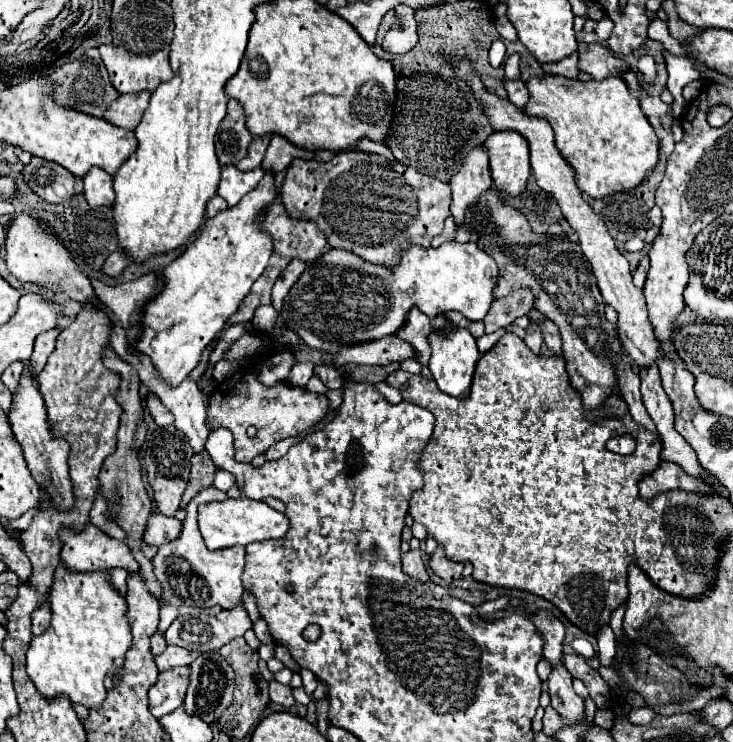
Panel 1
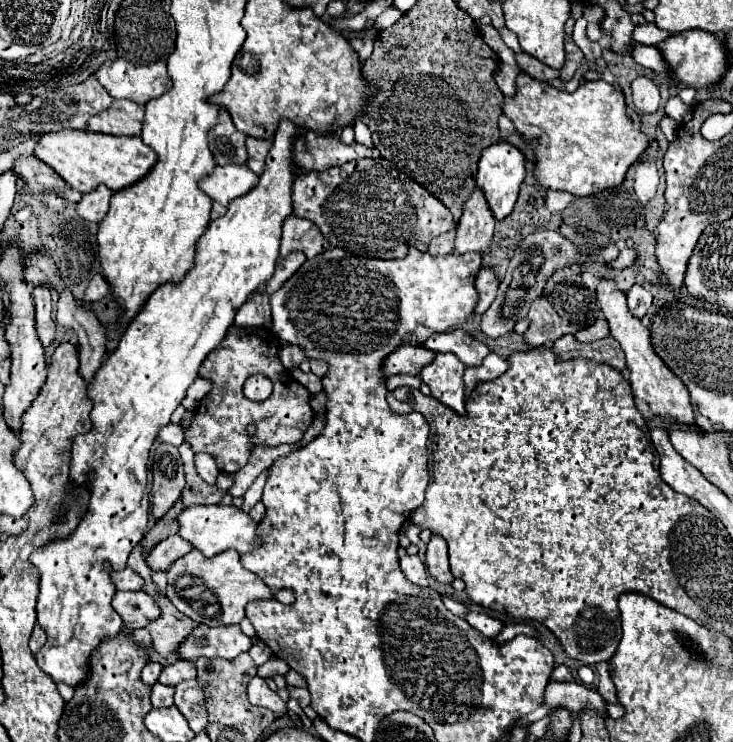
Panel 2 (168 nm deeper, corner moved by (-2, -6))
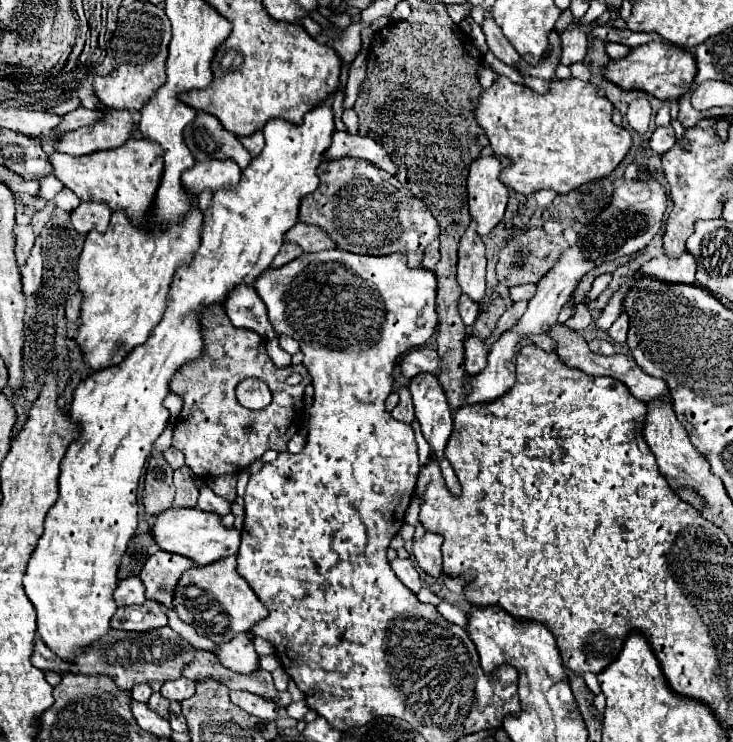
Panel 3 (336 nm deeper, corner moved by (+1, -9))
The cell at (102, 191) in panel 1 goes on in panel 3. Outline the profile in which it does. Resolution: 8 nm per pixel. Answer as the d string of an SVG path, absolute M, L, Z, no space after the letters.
M80 202L80 206L70 214L70 222L78 234L88 234L92 230L104 234L110 224L110 208L96 202Z

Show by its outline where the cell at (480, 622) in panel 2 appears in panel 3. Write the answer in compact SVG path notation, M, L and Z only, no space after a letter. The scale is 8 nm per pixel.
M440 602L440 604L436 606L436 610L438 610L448 622L458 624L458 626L466 626L466 614L464 614L460 608L456 608L456 606L448 604L448 602Z

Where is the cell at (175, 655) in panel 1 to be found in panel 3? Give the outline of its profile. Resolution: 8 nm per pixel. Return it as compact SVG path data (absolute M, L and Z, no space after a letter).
M178 678L174 682L164 682L162 688L160 688L160 694L166 698L166 700L176 700L176 702L182 702L186 698L190 698L194 694L196 686L194 682L190 682L188 678Z

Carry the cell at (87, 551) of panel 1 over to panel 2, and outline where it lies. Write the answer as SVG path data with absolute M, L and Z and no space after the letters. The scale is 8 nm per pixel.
M123 569L123 571L111 571L115 577L115 585L117 589L123 591L141 591L143 587L143 577L139 573L135 573L133 569Z

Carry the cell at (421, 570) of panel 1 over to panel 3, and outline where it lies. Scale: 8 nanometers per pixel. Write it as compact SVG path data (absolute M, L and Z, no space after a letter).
M394 558L394 560L390 562L390 566L392 566L392 570L396 572L396 576L400 578L400 582L402 582L406 588L410 588L414 594L420 590L420 578L418 578L416 566L414 566L414 562L412 562L410 558L406 558L406 560Z

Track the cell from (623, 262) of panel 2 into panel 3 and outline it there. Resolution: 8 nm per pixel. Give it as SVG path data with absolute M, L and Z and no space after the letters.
M528 284L528 286L514 286L508 290L510 300L518 302L518 300L530 300L536 294L536 284Z

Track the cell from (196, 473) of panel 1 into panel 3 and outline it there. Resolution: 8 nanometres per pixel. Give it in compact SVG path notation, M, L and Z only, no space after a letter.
M150 532L142 534L142 536L134 536L128 544L128 550L122 556L122 564L118 566L118 580L140 574L146 558L154 552L158 552L158 546L154 546L154 540L150 538Z

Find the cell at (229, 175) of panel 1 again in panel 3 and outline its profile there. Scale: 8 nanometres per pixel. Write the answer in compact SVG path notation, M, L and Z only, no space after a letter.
M206 160L196 162L182 174L182 184L196 196L204 188L218 190L228 184L238 184L240 168L234 160Z

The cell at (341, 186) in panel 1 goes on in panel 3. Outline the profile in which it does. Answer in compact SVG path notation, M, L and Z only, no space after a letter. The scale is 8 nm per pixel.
M354 158L324 160L318 168L320 186L300 204L300 220L316 224L330 234L338 248L354 254L404 254L410 268L418 268L424 248L438 238L434 214L382 168Z

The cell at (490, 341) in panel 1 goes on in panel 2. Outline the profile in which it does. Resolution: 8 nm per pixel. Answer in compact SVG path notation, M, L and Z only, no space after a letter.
M455 329L449 333L435 333L433 337L429 337L425 343L421 343L423 347L429 347L431 351L449 351L449 353L457 353L457 357L467 365L481 365L483 359L491 353L491 349L485 343L475 341L473 337L469 337L469 333Z

